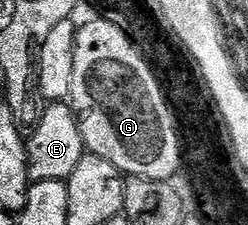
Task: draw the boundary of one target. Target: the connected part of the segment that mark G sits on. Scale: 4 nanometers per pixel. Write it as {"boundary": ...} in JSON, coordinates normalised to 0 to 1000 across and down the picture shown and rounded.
{"boundary":[[[391,93],[315,116],[290,391],[274,440],[315,529],[335,653],[359,680],[403,693],[403,711],[435,711],[435,729],[528,791],[593,791],[633,809],[698,796],[698,773],[742,738],[742,631],[657,369],[605,316],[617,311],[609,280],[573,253],[569,222],[528,187],[512,151],[484,142],[468,107]]]}

